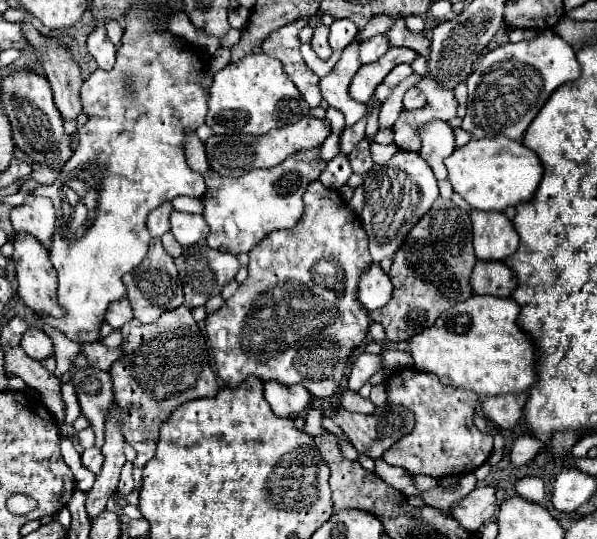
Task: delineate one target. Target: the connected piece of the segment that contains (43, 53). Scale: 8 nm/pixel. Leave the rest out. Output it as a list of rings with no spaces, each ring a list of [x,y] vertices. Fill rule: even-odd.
[[[21,23],[27,41],[37,49],[37,55],[43,61],[47,81],[51,83],[55,105],[65,119],[75,119],[81,113],[79,89],[83,85],[81,69],[71,61],[69,51],[59,47],[55,39],[43,37],[31,23]]]

